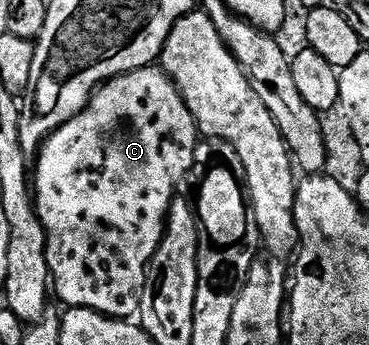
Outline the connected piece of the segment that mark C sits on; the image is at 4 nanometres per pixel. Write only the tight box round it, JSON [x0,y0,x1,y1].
[33,65,201,319]

